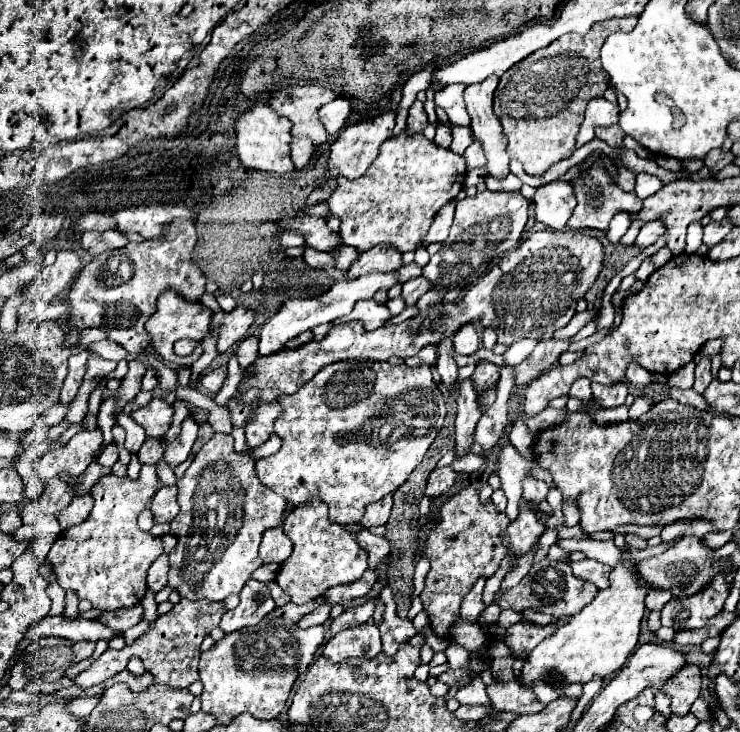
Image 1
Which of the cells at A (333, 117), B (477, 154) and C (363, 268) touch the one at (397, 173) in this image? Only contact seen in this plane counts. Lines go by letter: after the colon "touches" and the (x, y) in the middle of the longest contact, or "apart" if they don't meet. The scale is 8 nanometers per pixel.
A: apart
B: touches (465, 162)
C: touches (383, 244)

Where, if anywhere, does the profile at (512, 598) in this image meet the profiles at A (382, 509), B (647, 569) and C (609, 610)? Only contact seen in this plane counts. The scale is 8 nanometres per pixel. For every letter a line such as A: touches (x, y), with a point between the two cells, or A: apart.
A: apart
B: apart
C: touches (586, 605)

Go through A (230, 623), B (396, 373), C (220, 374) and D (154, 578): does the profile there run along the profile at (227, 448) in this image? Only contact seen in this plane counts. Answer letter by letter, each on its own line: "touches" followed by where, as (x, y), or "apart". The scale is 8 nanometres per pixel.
A: touches (244, 585)
B: touches (266, 485)
C: apart
D: touches (168, 567)

